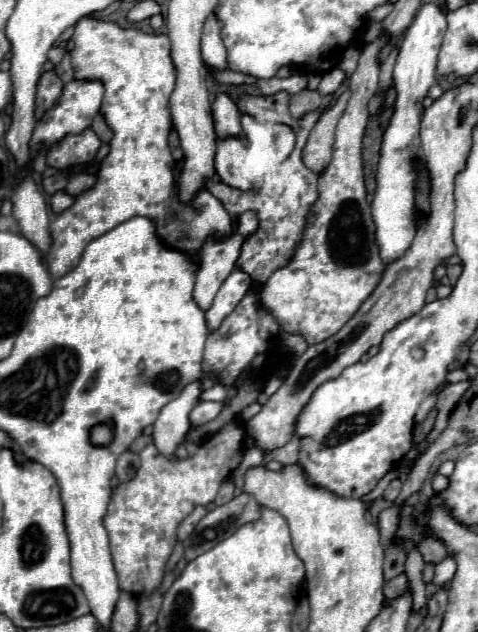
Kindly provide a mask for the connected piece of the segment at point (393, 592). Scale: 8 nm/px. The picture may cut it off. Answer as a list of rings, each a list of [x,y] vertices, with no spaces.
[[[401,574],[401,576],[397,576],[397,578],[385,582],[385,586],[383,586],[383,594],[385,594],[387,600],[391,600],[391,598],[403,594],[405,588],[407,588],[407,576]]]

